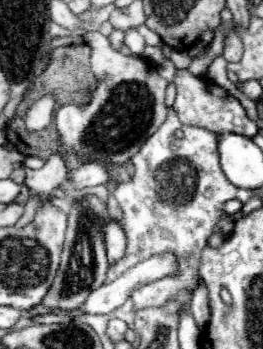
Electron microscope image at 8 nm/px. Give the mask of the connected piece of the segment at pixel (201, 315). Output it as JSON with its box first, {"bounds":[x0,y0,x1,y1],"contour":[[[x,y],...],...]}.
{"bounds":[190,284,210,328],"contour":[[[200,284],[194,294],[192,294],[192,302],[190,302],[190,310],[196,318],[198,328],[204,328],[208,324],[210,318],[210,304],[208,304],[208,288],[204,284]]]}

